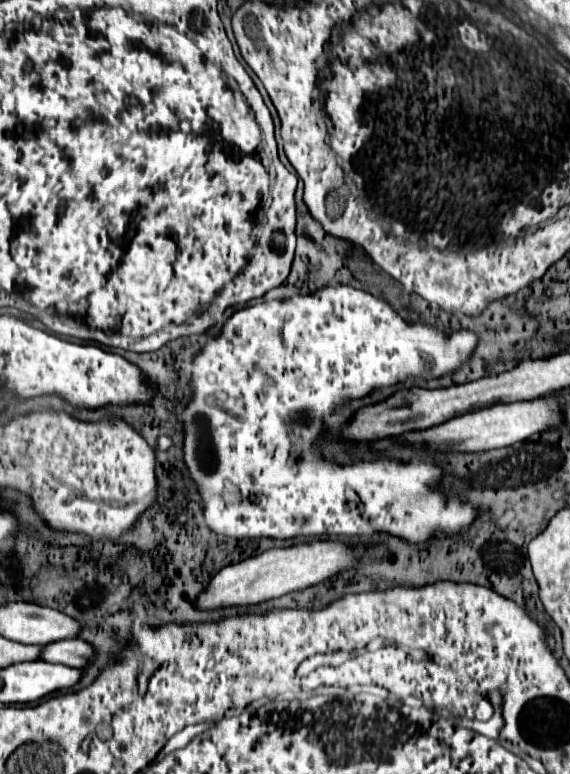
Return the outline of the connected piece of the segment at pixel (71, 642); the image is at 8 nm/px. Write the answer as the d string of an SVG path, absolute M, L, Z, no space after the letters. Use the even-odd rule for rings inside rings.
M65 639L43 647L43 659L49 663L61 663L67 667L87 667L95 659L95 649L83 639Z

